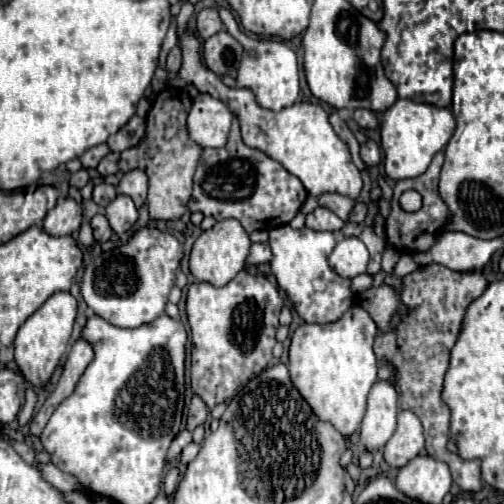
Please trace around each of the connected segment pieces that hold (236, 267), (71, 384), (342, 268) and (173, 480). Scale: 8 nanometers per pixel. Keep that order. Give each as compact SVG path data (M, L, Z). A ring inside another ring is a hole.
M235 218L221 220L213 228L201 232L201 236L195 240L191 248L191 256L189 256L189 272L199 282L209 282L213 286L225 286L227 282L235 278L239 270L245 268L245 258L249 254L249 248L251 248L251 242L241 222L237 222Z
M79 338L73 344L71 352L69 352L69 358L65 362L63 374L61 374L55 390L51 392L51 396L45 402L57 408L65 398L69 398L73 394L73 390L75 390L81 374L91 364L91 360L93 360L93 348L91 348L91 344L87 340L83 340L83 338Z
M355 236L339 240L329 256L331 268L343 278L355 278L359 274L365 274L367 262L369 262L369 252L365 244Z
M172 466L170 467L170 470L168 472L169 474L166 475L163 485L164 485L164 491L167 497L170 497L175 492L177 486L178 486L178 476L179 471L177 467Z

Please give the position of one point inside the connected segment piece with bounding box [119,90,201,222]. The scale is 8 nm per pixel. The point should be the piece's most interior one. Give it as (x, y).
(167, 155)

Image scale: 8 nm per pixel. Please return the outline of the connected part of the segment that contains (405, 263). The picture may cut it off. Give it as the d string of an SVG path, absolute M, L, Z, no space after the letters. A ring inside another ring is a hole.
M403 254L397 262L393 273L399 277L404 277L418 269L418 265L414 262L411 255Z

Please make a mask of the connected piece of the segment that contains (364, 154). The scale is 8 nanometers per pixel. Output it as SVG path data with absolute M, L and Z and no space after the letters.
M367 140L365 144L361 144L361 160L363 160L367 166L379 164L381 154L379 154L379 146L377 146L373 140Z

